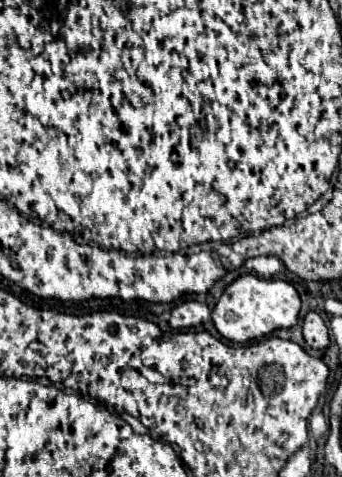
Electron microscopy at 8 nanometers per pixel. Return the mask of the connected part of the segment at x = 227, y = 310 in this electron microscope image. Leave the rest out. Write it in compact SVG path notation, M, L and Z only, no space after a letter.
M246 273L224 289L220 301L212 311L212 321L222 337L234 343L248 343L272 333L274 329L296 325L298 313L300 295L290 283L280 279L260 279L256 275Z

